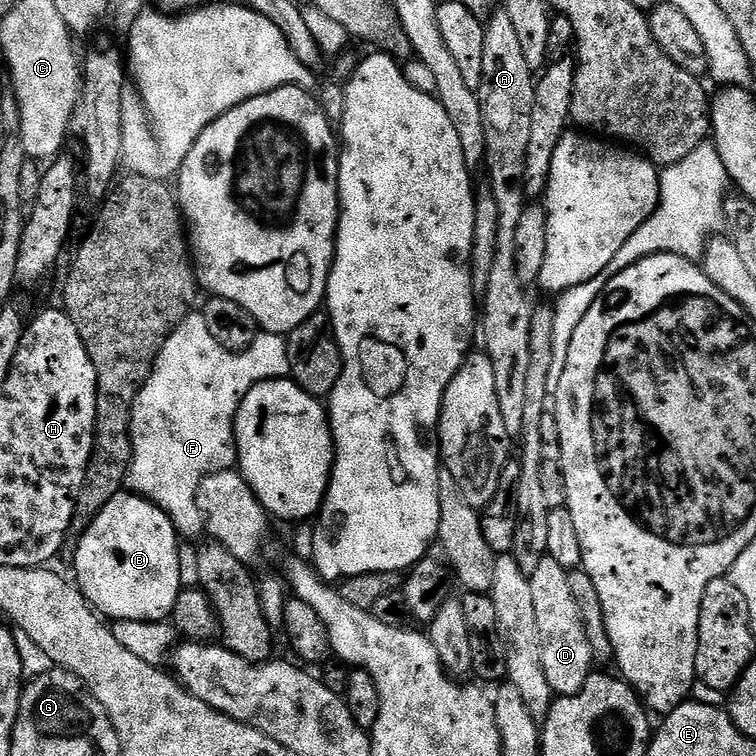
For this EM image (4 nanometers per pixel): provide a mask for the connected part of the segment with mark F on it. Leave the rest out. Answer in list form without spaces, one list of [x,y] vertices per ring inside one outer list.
[[[200,314],[185,316],[168,336],[168,341],[160,347],[152,373],[132,403],[128,430],[132,439],[132,465],[128,467],[126,484],[136,495],[145,496],[160,507],[172,519],[181,537],[205,535],[204,520],[196,509],[196,494],[202,478],[206,478],[209,472],[231,469],[237,463],[236,411],[245,391],[254,382],[277,379],[285,368],[286,344],[283,339],[258,338],[251,348],[231,352],[214,342],[214,334],[206,330],[206,322]]]

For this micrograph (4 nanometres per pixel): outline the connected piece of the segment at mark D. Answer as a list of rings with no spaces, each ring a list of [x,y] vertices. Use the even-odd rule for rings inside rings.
[[[544,555],[530,577],[530,594],[534,594],[534,622],[538,624],[542,670],[546,670],[546,682],[550,682],[553,693],[561,696],[572,696],[580,690],[588,681],[593,671],[592,664],[594,665],[590,642],[586,638],[586,629],[582,627],[582,614],[578,614],[574,594],[570,591],[568,573],[569,569],[562,567],[553,556]]]

